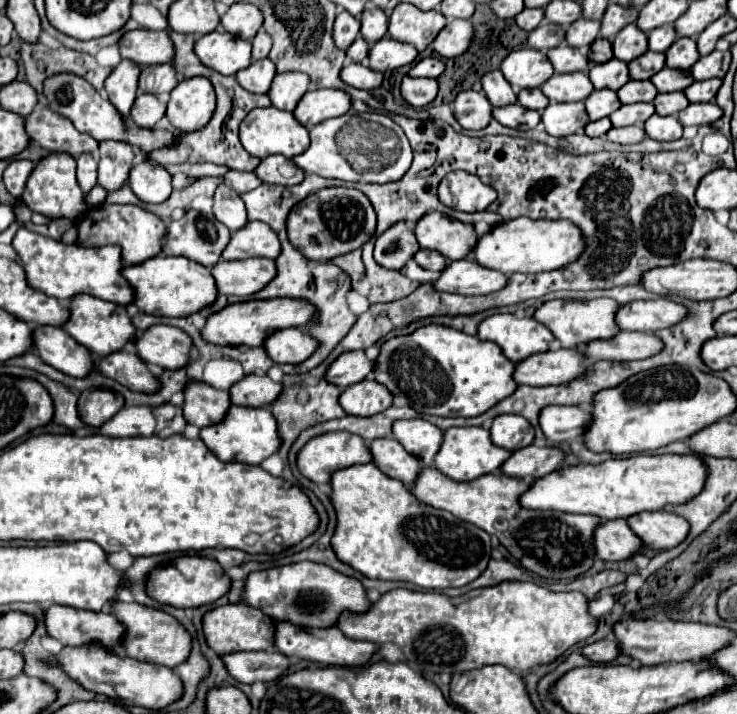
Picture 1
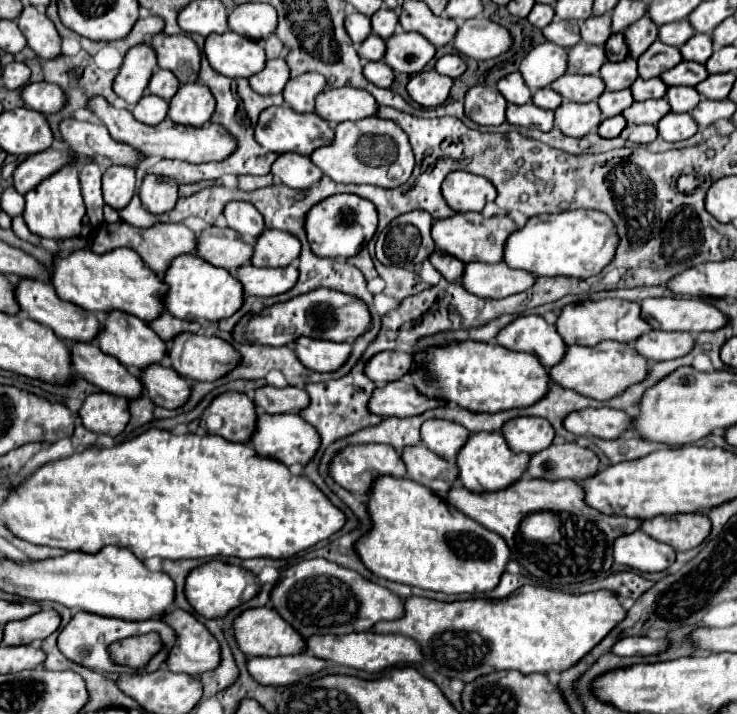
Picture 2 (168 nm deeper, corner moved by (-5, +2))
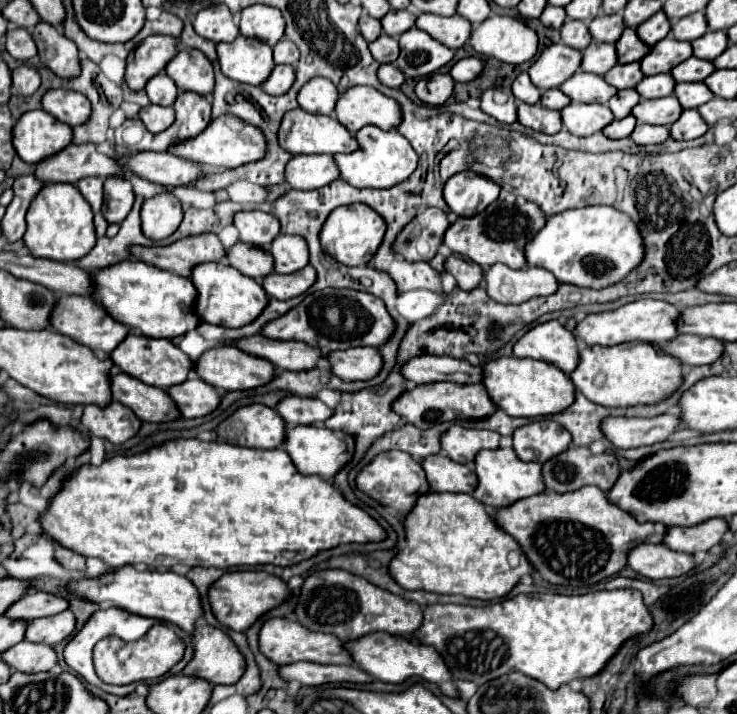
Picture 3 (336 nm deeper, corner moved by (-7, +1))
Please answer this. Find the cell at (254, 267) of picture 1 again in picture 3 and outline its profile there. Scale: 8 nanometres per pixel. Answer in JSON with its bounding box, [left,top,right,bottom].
[261,265,315,301]

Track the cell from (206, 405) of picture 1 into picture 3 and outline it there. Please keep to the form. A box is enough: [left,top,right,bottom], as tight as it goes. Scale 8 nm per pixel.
[217,403,285,449]

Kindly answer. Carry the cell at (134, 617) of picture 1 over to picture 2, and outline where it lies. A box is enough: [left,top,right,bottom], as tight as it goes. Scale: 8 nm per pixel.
[163,608,221,676]

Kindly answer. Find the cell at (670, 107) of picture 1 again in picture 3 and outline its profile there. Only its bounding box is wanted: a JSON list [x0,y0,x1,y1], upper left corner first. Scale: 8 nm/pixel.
[675,83,713,109]

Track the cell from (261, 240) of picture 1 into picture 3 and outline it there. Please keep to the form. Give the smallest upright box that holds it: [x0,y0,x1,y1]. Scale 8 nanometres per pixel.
[269,235,309,273]

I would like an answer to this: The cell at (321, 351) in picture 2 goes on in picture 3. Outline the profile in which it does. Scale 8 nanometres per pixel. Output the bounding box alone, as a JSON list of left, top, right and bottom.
[325,347,381,381]

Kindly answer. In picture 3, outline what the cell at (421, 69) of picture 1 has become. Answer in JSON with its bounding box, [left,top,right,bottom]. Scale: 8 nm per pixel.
[449,57,483,81]

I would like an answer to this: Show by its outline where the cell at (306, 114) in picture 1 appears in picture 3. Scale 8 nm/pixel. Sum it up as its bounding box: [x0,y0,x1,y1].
[335,87,401,133]

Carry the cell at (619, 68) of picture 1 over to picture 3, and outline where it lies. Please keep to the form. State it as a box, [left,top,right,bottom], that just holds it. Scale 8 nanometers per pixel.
[605,63,643,89]

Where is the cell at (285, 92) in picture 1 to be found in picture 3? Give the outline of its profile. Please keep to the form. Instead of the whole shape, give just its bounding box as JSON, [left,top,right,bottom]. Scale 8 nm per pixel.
[297,77,339,115]

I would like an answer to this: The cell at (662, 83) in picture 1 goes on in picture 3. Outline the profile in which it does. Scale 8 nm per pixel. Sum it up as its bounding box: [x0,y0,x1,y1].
[671,57,713,83]

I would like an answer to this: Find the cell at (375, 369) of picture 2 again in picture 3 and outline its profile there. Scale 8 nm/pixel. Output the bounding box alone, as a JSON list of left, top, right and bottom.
[401,355,481,383]

